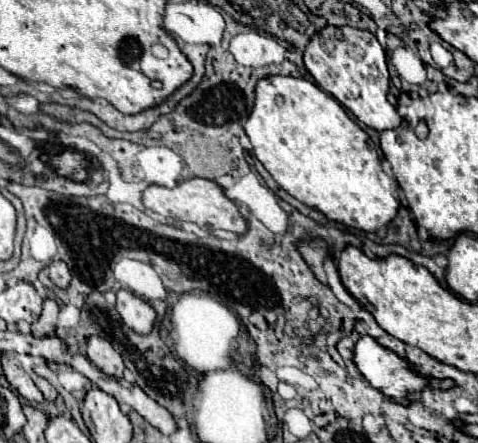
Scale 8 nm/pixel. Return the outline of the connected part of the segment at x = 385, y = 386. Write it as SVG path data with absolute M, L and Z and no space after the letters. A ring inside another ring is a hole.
M362 336L362 338L358 340L358 344L354 346L354 362L356 362L358 370L364 374L364 378L366 378L374 388L382 390L386 396L390 396L390 398L394 398L394 400L398 400L398 402L406 402L404 396L406 396L408 392L420 392L426 384L434 384L434 386L438 386L438 388L442 388L442 390L454 386L452 380L426 380L426 378L418 376L416 372L412 372L412 370L408 368L408 364L406 364L400 356L396 356L392 350L380 346L380 344L378 344L374 338L370 338L370 336Z

